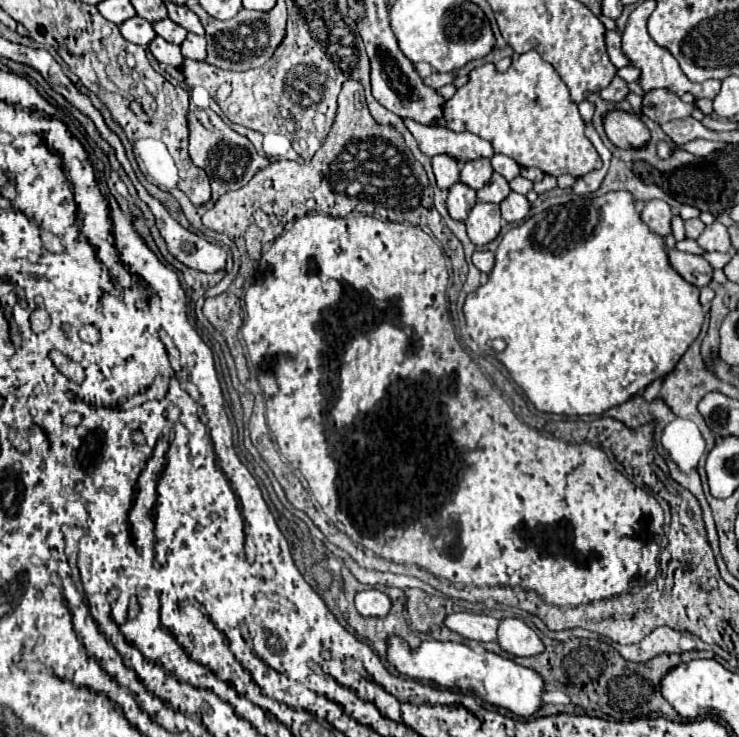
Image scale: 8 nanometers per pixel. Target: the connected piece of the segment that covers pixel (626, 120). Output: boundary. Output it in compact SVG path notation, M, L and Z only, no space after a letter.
M609 110L603 116L607 138L617 148L641 148L649 142L649 128L635 114L623 110Z

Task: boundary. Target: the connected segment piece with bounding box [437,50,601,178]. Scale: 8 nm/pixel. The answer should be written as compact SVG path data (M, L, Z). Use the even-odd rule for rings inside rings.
M527 52L521 54L507 72L497 72L493 64L483 64L481 68L475 68L469 74L469 82L461 86L451 100L445 102L443 106L443 118L437 120L437 124L463 132L469 130L483 140L491 142L497 154L511 156L521 168L535 166L541 168L549 176L561 176L561 174L571 174L575 178L581 178L589 174L591 170L601 168L601 158L589 138L583 134L585 124L581 120L581 114L577 110L577 104L571 102L569 98L569 88L565 82L559 78L555 68L551 64L545 64L537 52Z

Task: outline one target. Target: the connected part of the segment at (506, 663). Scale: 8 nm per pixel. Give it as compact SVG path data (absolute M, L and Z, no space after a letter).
M391 636L387 640L387 662L395 666L397 672L403 676L415 680L429 680L449 690L477 694L483 702L503 706L517 716L531 716L543 704L543 680L535 670L523 668L513 660L493 652L475 652L473 648L459 642L425 640L419 644L419 648L413 650L403 638Z

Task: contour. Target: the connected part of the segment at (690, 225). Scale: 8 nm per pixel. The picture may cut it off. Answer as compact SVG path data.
M691 218L691 220L685 220L685 230L687 230L687 238L693 238L697 240L703 232L705 224L699 220L699 218Z

